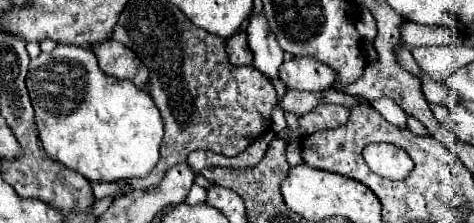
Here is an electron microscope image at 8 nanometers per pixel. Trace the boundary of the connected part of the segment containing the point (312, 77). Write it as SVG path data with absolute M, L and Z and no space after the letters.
M292 58L280 66L280 80L294 90L322 92L334 84L336 72L316 58Z

